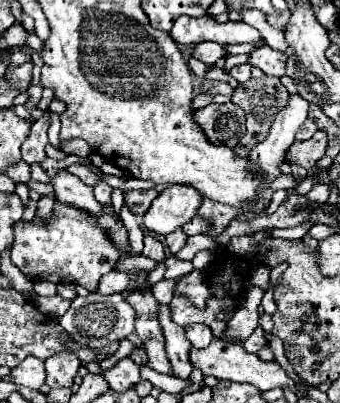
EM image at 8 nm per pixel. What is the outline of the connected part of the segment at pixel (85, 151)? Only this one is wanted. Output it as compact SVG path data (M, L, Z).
M73 138L73 140L67 140L67 142L61 142L59 148L65 152L65 154L75 154L75 156L91 156L93 154L93 148L81 140L81 138Z

